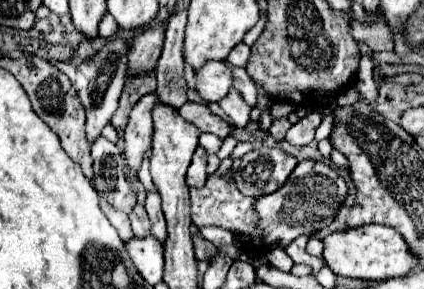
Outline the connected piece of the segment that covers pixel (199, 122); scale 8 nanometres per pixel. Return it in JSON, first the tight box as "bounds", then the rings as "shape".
{"bounds":[180,103,230,137],"shape":[[[184,103],[180,109],[180,115],[194,123],[202,133],[214,133],[218,137],[226,137],[230,133],[230,127],[224,119],[220,119],[218,115],[214,115],[206,105],[200,105],[200,103]]]}

